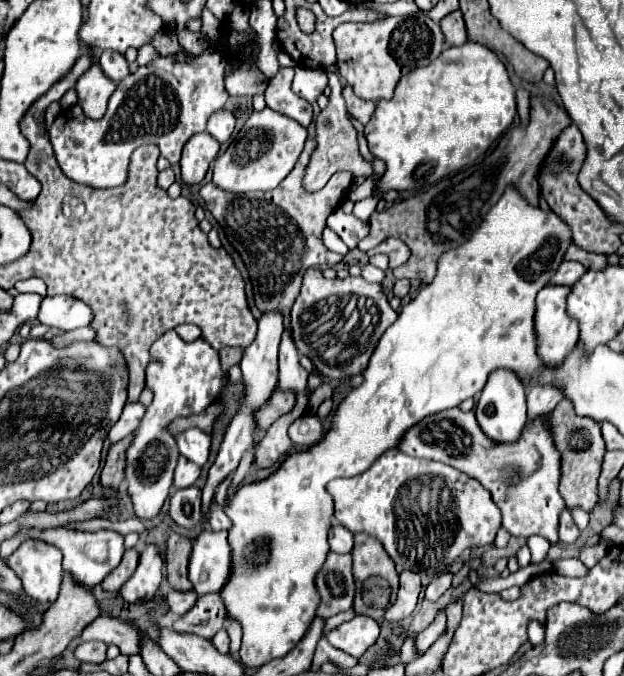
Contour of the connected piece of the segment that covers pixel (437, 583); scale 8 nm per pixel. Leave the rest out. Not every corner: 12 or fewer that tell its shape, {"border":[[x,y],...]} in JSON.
{"border":[[453,575],[434,576],[425,590],[428,600],[439,599],[449,588]]}

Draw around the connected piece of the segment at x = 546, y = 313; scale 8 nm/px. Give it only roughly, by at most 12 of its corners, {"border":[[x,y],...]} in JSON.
{"border":[[545,286],[535,300],[537,356],[549,368],[577,344],[565,312],[569,286]]}

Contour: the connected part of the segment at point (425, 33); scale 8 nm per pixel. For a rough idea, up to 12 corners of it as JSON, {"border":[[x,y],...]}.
{"border":[[425,12],[345,22],[337,70],[363,100],[389,100],[433,62],[443,32]]}

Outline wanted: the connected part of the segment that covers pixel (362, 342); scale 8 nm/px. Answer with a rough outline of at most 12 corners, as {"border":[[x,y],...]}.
{"border":[[305,272],[297,350],[331,380],[361,374],[395,320],[381,284]]}

